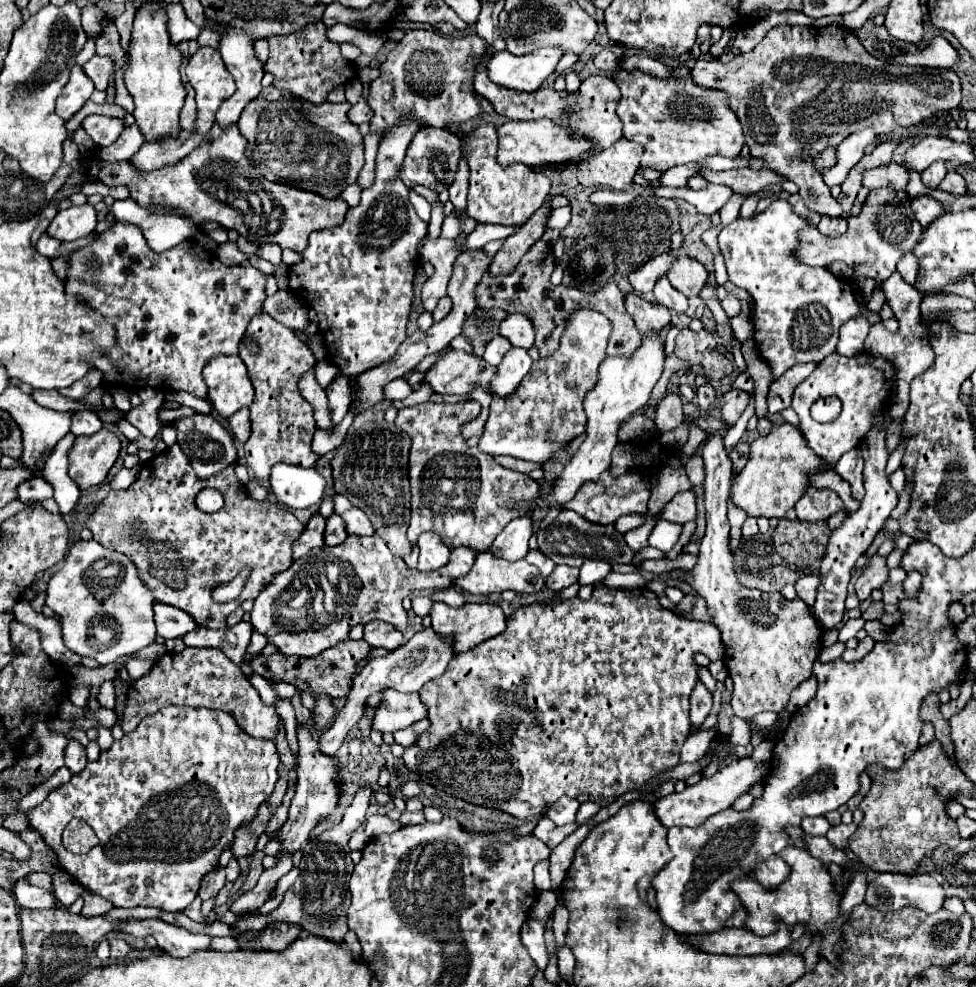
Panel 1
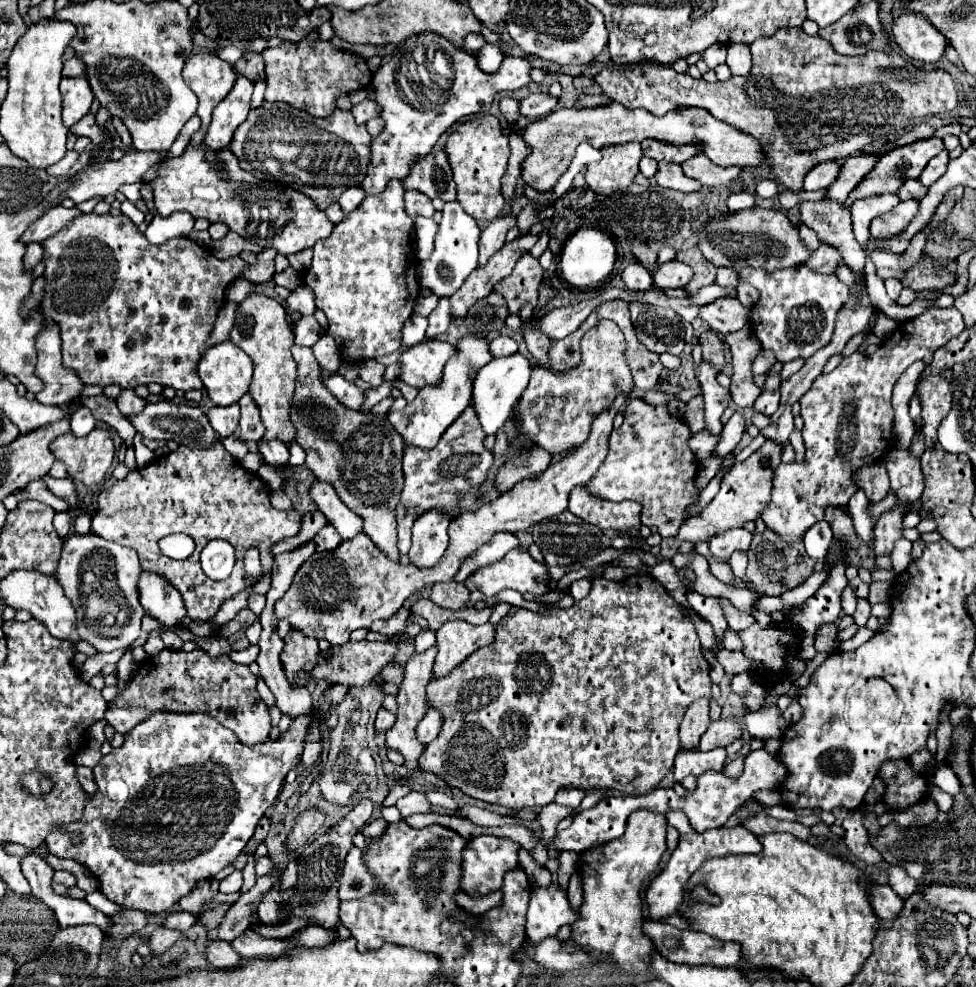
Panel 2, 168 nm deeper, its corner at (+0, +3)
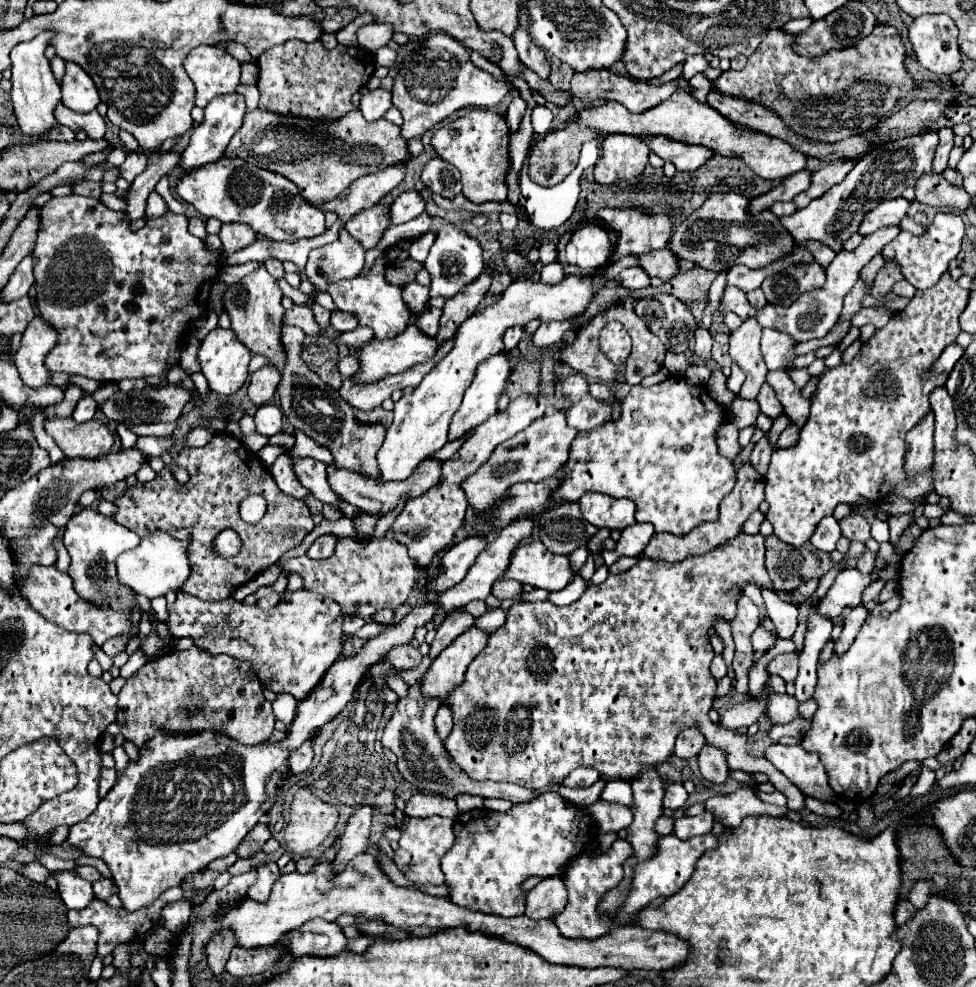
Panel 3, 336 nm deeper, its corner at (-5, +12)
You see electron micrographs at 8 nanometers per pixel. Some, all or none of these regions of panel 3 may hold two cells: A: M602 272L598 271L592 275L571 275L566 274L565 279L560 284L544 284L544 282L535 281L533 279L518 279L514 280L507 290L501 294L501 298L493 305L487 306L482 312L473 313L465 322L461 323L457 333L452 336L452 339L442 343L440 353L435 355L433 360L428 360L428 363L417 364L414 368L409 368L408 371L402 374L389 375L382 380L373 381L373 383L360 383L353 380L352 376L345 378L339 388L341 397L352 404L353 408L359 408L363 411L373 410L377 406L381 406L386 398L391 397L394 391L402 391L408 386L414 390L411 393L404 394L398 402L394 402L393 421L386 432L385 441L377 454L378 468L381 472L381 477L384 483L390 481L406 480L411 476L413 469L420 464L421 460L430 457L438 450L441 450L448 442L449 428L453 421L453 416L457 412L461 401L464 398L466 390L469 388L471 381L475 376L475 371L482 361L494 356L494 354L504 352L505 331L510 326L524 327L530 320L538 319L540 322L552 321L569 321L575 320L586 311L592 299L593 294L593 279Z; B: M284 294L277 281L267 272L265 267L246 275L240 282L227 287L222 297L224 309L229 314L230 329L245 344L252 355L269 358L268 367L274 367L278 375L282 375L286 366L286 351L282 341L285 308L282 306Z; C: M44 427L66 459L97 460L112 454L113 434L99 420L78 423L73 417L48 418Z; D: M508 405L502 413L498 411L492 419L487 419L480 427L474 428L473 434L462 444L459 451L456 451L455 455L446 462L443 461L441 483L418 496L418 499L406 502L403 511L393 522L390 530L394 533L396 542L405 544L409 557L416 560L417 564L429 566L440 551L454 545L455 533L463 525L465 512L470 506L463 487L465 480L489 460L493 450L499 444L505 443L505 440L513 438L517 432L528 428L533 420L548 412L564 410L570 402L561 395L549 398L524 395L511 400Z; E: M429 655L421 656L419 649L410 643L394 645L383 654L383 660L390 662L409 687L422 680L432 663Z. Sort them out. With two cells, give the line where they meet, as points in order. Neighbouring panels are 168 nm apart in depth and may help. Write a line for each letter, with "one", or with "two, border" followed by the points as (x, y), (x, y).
A: two, border (452, 338), (450, 350), (422, 378), (414, 389)
B: one
C: one
D: one
E: two, border (422, 657), (414, 667), (402, 669), (398, 672)

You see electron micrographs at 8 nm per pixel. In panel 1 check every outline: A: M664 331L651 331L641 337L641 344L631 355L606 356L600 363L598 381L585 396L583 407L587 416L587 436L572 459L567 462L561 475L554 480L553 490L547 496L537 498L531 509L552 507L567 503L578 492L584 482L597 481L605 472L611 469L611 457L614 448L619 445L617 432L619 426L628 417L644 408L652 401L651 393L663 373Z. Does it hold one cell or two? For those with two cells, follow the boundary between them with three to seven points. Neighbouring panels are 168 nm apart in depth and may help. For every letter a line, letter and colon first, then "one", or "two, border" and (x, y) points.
A: one

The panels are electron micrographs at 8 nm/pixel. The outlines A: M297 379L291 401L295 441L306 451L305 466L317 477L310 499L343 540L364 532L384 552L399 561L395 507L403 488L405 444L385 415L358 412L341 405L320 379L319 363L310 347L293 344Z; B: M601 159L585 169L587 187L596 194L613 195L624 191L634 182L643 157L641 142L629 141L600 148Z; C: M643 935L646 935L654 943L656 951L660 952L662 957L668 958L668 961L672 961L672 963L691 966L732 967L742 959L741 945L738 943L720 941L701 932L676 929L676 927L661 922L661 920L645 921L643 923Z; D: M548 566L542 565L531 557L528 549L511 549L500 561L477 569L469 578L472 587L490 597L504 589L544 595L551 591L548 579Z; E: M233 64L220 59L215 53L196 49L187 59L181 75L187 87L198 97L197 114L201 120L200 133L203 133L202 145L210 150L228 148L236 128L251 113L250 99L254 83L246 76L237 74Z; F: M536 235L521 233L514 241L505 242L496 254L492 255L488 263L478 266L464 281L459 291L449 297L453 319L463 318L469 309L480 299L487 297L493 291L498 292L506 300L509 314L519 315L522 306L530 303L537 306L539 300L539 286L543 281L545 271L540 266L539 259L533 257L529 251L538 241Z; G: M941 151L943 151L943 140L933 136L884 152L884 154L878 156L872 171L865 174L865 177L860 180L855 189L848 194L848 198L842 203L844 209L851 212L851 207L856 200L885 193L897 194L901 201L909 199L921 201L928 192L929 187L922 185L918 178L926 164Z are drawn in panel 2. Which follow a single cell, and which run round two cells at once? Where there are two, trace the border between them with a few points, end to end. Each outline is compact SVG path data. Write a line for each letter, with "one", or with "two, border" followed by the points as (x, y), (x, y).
A: two, border (317, 479), (325, 479), (331, 484), (337, 496), (361, 519), (363, 531)
B: one
C: one
D: one
E: two, border (237, 74), (232, 87), (212, 109), (204, 134)
F: two, border (528, 252), (515, 263), (509, 274), (493, 290)
G: two, border (917, 180), (906, 180), (897, 190), (897, 194)

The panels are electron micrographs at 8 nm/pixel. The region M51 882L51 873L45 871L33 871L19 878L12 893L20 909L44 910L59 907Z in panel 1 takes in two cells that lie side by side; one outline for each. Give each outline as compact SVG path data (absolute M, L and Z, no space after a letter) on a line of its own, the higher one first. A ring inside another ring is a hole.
M33 871L25 875L25 879L31 886L38 886L38 888L45 888L45 890L52 891L52 877L51 873L45 871Z
M25 877L16 881L12 893L20 909L44 910L60 906L51 890L31 886Z

